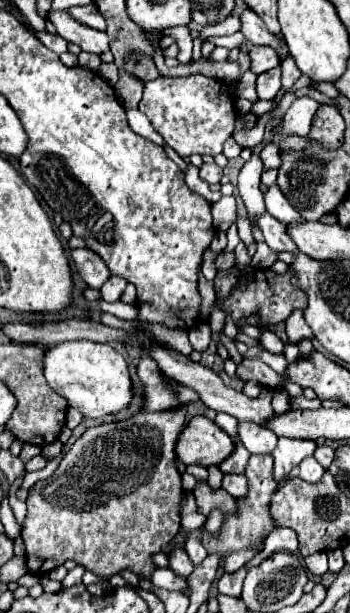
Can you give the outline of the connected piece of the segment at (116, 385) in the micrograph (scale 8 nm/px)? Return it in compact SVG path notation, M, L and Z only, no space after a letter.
M87 340L63 342L53 346L45 354L45 378L47 384L67 400L71 408L77 408L87 418L103 418L117 414L131 404L133 382L125 358L109 344L97 344Z

